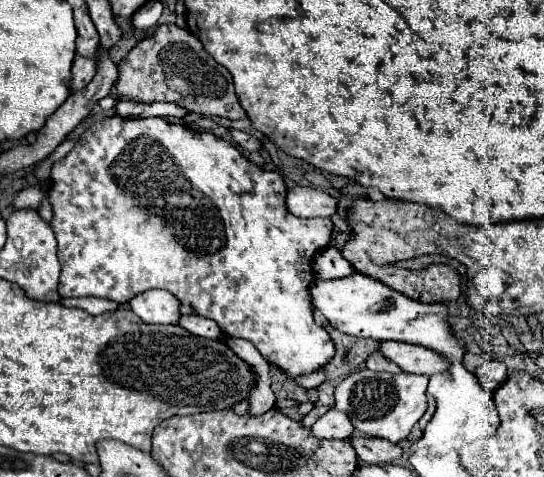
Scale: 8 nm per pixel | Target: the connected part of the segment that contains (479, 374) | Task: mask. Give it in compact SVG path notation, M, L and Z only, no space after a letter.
M488 360L482 366L478 366L478 370L476 370L476 378L480 380L480 384L488 392L494 392L500 384L504 384L506 376L508 376L506 374L506 364L498 362L498 360Z

